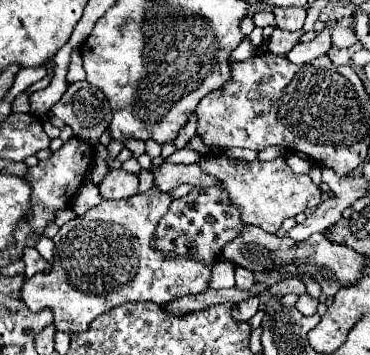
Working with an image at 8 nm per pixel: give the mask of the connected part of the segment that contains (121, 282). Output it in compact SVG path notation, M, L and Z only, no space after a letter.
M149 189L147 193L137 193L133 197L115 201L115 199L103 199L99 205L91 207L85 215L79 215L59 227L59 233L53 237L55 243L55 257L51 263L51 269L47 273L37 273L35 277L27 279L23 283L23 301L31 311L41 311L49 307L55 315L53 325L61 333L83 333L91 327L91 321L99 317L101 313L111 311L113 307L135 301L135 299L151 299L155 303L169 303L185 295L197 295L205 293L209 289L211 281L211 267L213 263L205 265L193 255L177 255L177 253L165 253L157 251L153 247L155 229L159 219L165 215L165 209L171 205L169 193L159 193L159 189Z

